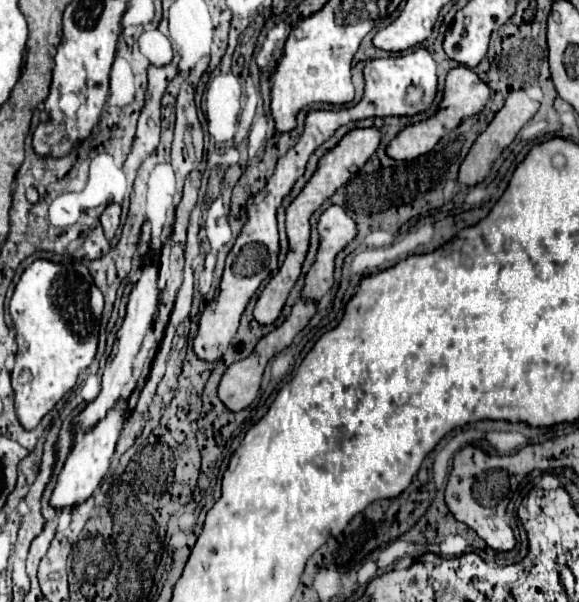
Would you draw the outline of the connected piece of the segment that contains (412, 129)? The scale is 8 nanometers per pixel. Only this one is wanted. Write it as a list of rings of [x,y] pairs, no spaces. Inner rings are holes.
[[[456,67],[456,69],[452,69],[448,73],[448,77],[446,77],[446,91],[444,91],[444,99],[440,103],[440,111],[434,117],[430,117],[430,119],[426,119],[422,123],[410,125],[402,133],[398,133],[396,139],[388,145],[386,153],[392,159],[398,159],[398,161],[400,159],[410,161],[410,159],[416,159],[416,157],[432,151],[434,145],[446,133],[450,133],[454,127],[458,127],[458,123],[462,123],[462,119],[472,117],[472,115],[478,115],[484,109],[488,97],[490,97],[490,87],[472,69],[468,69],[468,67]]]

